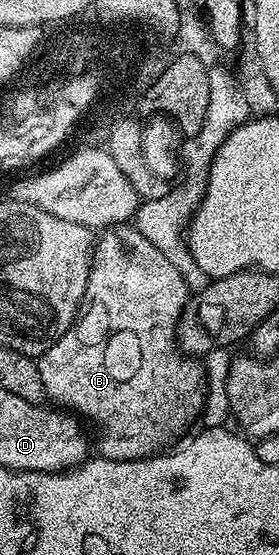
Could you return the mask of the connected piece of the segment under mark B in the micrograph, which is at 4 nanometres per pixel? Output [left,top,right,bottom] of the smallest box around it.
[36,224,205,462]

